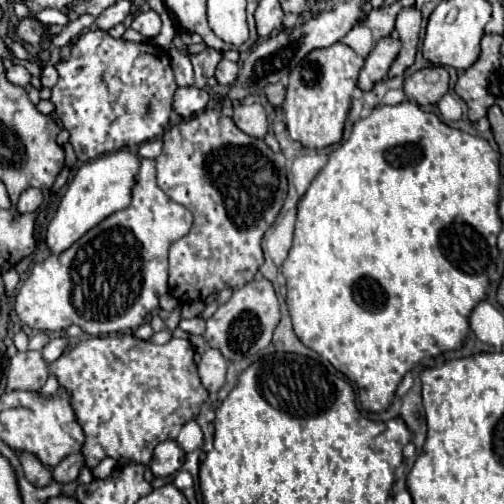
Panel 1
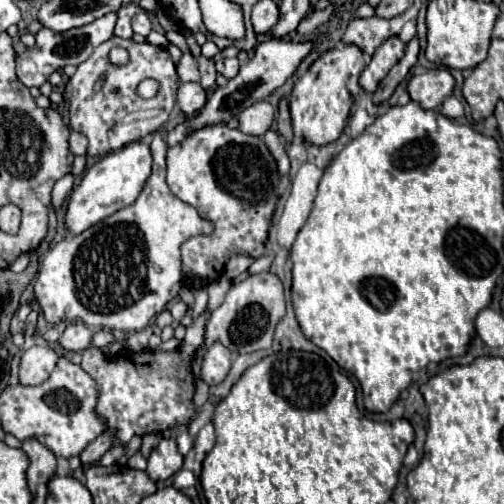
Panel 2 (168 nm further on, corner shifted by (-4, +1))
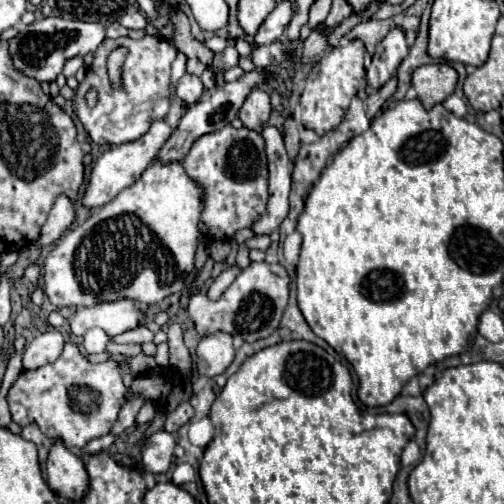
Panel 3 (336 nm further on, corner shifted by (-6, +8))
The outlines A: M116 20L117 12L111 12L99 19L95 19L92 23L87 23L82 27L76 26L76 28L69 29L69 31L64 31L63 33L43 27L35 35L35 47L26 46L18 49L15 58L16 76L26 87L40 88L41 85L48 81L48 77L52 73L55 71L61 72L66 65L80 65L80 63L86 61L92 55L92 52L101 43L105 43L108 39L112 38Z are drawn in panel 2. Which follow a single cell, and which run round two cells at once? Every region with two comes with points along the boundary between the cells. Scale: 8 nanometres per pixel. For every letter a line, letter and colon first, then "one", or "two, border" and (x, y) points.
A: one

